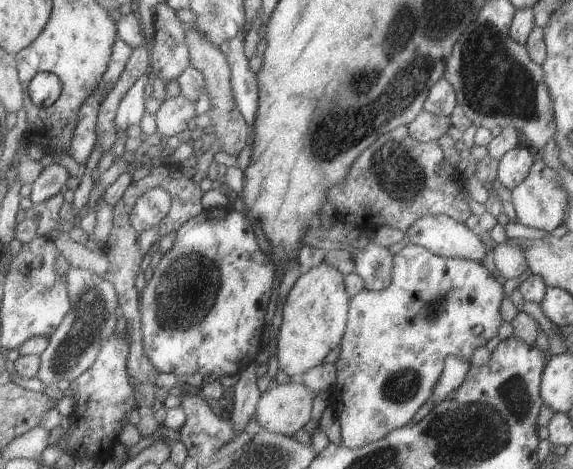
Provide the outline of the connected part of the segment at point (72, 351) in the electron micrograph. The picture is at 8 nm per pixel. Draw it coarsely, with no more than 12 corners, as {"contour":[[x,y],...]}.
{"contour":[[71,265],[72,309],[41,353],[48,386],[90,369],[122,316],[116,286]]}

